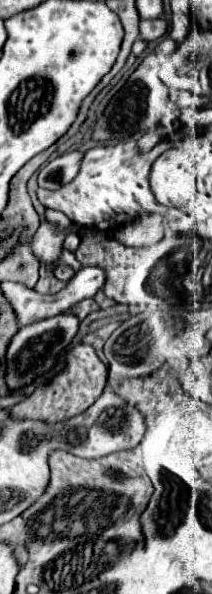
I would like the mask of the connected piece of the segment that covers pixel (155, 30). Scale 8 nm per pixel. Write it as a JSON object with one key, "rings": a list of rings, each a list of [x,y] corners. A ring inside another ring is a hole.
{"rings":[[[158,18],[158,20],[142,20],[140,22],[140,38],[144,38],[146,42],[162,38],[166,34],[166,30],[168,30],[168,24],[162,18]]]}

